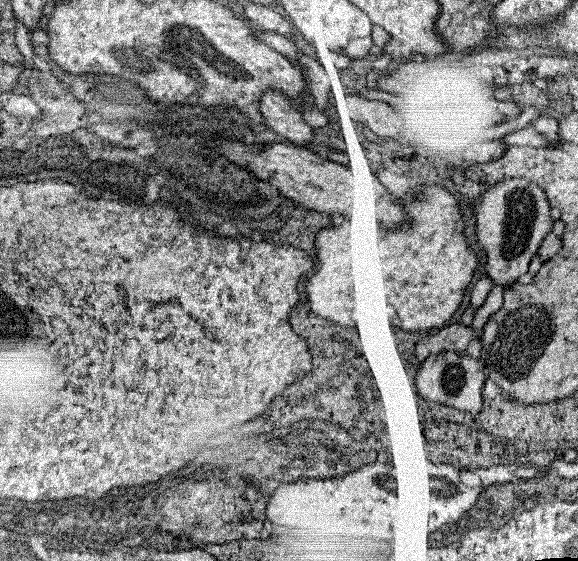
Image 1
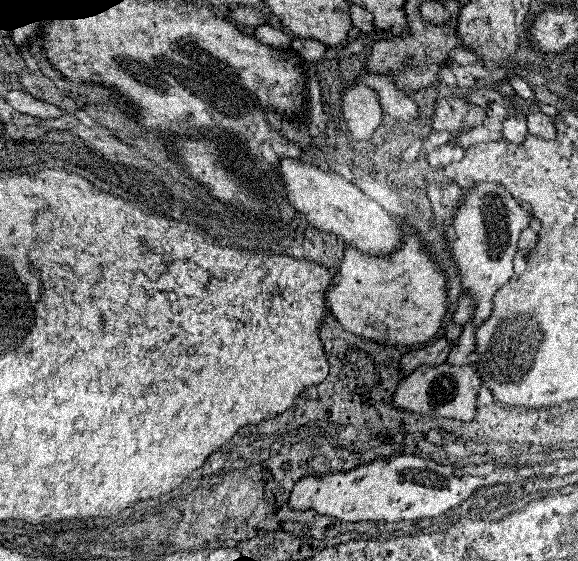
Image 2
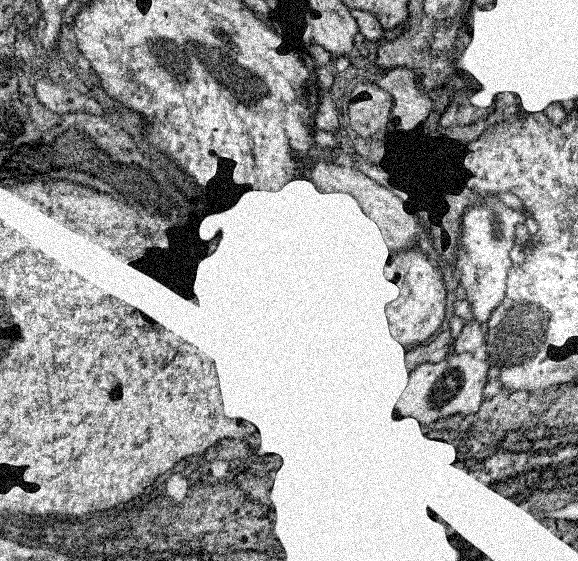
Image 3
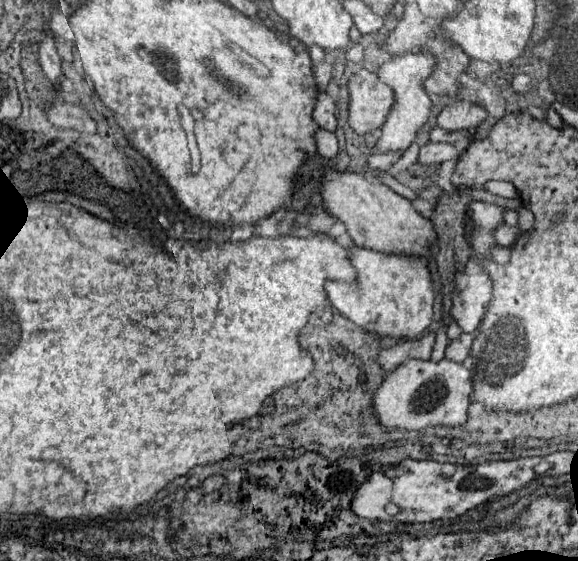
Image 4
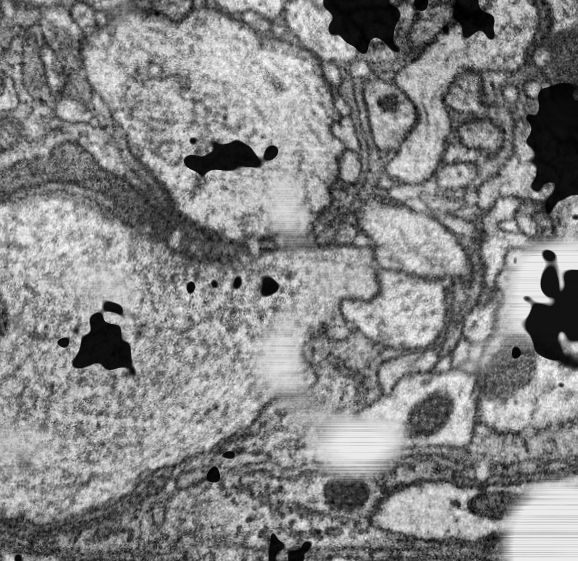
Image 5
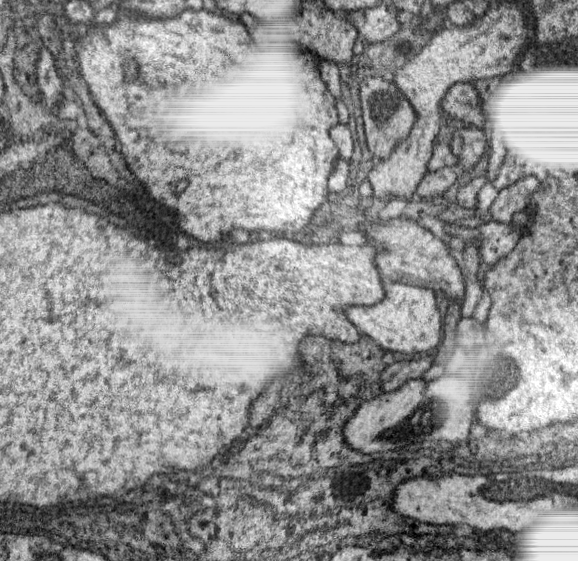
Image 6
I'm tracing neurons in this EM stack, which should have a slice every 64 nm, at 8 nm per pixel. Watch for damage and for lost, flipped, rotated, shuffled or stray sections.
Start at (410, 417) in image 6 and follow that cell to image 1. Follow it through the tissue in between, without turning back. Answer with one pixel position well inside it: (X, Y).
(456, 380)

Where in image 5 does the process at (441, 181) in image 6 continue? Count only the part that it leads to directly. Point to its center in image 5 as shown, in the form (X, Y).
(450, 176)

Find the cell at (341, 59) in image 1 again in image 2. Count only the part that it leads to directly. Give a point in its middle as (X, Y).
(312, 51)

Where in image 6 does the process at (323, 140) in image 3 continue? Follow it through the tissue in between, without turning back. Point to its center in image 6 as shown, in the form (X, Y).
(337, 180)

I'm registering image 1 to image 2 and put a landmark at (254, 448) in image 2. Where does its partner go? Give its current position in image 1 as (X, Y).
(229, 458)

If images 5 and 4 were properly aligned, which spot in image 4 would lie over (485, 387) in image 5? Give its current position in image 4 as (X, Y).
(474, 377)

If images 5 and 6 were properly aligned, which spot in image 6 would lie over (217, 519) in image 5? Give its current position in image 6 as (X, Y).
(236, 531)

